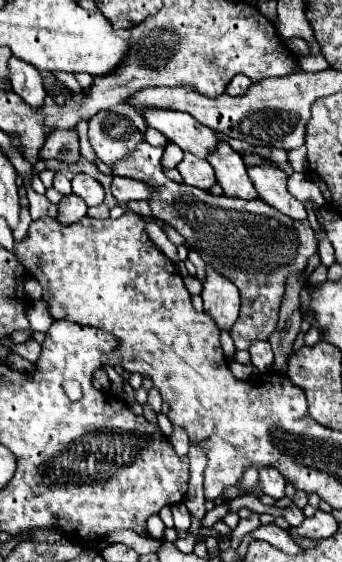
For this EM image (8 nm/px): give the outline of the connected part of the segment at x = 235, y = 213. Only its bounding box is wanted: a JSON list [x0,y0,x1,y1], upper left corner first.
[113,143,317,349]

